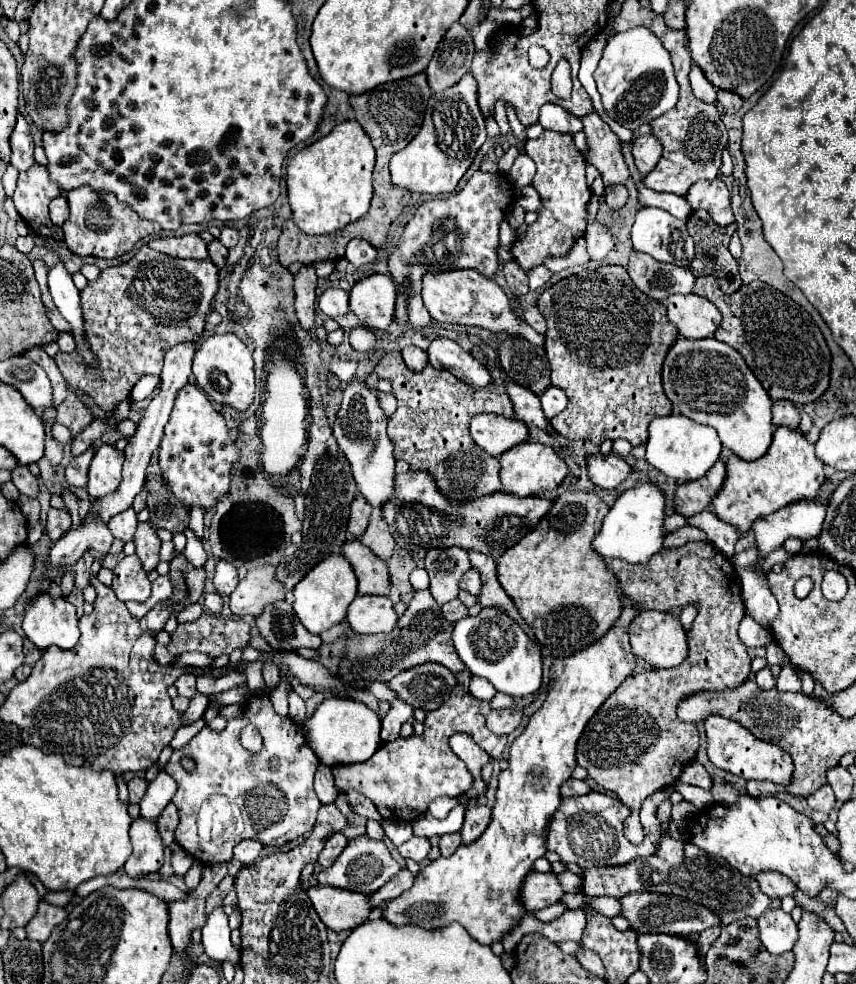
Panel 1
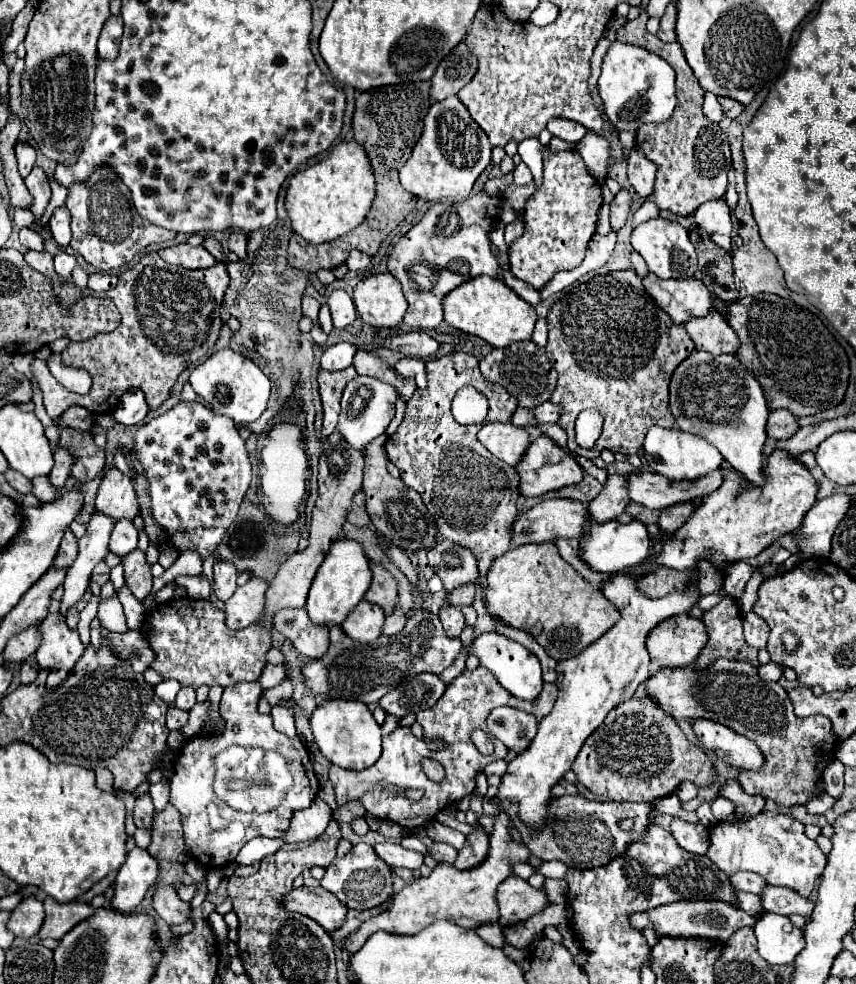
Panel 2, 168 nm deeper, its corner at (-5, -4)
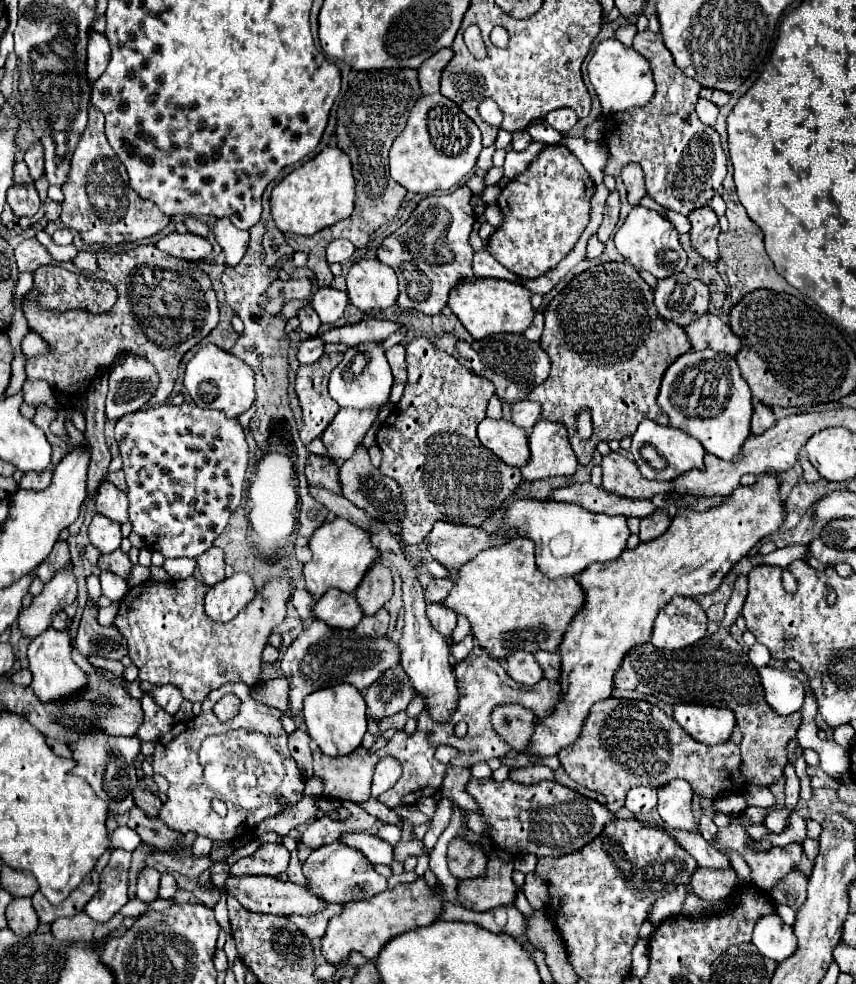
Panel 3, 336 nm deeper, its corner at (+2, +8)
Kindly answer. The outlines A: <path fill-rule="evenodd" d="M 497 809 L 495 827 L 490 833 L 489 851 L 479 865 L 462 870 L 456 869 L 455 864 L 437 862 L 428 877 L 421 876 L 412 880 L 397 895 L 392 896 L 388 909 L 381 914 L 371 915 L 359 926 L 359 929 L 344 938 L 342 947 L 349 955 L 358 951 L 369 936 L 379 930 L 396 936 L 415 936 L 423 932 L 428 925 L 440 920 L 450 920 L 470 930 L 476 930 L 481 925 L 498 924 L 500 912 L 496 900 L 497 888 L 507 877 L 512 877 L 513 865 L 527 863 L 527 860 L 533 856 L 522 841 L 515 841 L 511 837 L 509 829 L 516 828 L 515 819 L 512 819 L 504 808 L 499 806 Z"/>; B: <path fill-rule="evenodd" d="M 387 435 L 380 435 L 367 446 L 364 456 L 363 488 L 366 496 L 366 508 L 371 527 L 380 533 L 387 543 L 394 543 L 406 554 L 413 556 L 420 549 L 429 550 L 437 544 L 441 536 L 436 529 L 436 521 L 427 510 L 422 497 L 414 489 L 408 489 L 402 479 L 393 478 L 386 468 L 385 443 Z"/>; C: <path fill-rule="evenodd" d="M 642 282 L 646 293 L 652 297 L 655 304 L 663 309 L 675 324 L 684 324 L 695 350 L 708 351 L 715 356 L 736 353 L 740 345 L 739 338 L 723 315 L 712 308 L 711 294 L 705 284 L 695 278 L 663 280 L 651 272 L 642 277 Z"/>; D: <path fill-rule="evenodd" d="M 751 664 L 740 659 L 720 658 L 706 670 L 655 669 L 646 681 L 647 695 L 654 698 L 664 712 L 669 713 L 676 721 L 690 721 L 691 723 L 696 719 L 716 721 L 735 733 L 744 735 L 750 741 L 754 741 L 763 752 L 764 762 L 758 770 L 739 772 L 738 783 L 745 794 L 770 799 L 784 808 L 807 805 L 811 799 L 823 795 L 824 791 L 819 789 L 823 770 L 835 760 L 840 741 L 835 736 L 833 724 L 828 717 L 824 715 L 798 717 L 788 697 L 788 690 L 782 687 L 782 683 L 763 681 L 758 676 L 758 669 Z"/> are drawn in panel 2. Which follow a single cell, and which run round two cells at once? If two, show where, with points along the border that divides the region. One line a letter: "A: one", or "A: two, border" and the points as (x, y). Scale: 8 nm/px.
A: one
B: one
C: two, border (712, 308), (703, 316), (691, 315), (683, 323)
D: one

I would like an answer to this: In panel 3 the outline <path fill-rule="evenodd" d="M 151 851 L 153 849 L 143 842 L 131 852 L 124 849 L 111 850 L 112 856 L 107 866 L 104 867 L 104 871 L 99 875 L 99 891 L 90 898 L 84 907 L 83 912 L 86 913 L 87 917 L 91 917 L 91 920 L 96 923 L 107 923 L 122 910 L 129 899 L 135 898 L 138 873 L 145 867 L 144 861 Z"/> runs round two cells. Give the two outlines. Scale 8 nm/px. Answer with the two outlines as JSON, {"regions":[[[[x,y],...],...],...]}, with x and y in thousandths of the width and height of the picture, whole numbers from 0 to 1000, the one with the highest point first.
{"regions":[[[[167,856],[153,865],[153,882],[151,882],[151,895],[150,895],[150,911],[151,914],[158,913],[158,908],[160,905],[160,891],[164,884],[169,881],[169,874],[172,869],[179,865],[175,860],[169,859]]],[[[145,863],[130,864],[130,871],[116,889],[116,905],[105,913],[97,927],[112,938],[125,938],[151,915],[150,895],[154,867]]]]}

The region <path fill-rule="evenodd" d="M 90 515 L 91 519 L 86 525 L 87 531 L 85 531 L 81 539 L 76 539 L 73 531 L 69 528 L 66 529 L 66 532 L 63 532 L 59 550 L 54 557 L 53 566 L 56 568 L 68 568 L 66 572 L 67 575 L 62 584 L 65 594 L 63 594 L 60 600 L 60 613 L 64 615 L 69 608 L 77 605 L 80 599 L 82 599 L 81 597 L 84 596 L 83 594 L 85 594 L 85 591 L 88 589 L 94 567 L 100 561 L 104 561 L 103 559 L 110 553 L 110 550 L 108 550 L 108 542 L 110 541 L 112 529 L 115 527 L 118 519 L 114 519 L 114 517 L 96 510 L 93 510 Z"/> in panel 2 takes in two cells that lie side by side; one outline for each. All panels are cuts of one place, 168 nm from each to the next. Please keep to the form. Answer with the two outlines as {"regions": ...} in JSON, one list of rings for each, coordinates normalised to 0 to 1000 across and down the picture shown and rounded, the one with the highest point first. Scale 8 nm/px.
{"regions":[[[[112,518],[105,523],[102,540],[91,549],[91,564],[79,577],[72,593],[76,604],[70,610],[70,623],[75,625],[96,609],[103,599],[110,576],[129,562],[126,551],[138,527]]],[[[83,538],[74,541],[69,559],[63,566],[62,575],[65,577],[81,577],[91,564],[91,548],[88,547]]]]}

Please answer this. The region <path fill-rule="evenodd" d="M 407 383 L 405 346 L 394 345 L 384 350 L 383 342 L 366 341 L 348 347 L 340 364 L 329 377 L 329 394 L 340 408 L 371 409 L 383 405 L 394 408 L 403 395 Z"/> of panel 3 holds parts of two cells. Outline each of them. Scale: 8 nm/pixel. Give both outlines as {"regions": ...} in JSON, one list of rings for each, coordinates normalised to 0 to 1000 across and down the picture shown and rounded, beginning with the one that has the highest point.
{"regions":[[[[428,347],[407,353],[397,370],[384,383],[384,400],[397,415],[433,416],[451,412],[459,391],[459,379],[447,348]]],[[[460,351],[460,353],[450,356],[450,361],[459,379],[459,391],[452,410],[460,415],[467,409],[475,389],[473,352]]]]}

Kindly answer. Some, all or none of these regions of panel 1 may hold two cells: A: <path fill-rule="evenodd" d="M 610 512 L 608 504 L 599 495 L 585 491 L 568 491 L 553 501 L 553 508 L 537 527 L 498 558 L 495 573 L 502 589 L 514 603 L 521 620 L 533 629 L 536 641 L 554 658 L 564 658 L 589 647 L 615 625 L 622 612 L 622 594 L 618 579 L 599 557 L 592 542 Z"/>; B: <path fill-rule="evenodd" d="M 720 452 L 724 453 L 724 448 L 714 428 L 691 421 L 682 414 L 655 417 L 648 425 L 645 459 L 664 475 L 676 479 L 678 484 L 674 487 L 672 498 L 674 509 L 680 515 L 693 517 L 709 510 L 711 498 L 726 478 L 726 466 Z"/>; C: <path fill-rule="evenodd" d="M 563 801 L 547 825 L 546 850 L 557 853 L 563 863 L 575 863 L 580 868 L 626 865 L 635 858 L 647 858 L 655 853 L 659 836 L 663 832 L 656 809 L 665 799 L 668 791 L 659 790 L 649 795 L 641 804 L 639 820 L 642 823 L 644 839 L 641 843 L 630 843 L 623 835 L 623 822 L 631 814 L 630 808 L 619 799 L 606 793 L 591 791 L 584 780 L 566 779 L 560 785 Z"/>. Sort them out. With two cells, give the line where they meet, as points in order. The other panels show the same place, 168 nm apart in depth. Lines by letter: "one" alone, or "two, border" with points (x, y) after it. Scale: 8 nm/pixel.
A: one
B: two, border (720, 457), (701, 477), (678, 483)
C: two, border (590, 792), (576, 796), (563, 798)

